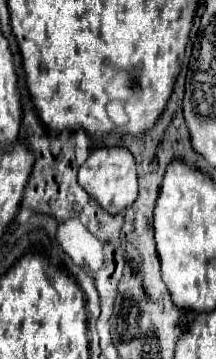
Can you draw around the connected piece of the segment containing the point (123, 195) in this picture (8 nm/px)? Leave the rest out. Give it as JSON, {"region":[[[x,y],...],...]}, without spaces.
{"region":[[[93,148],[87,162],[79,168],[79,184],[93,196],[109,214],[125,212],[137,198],[135,158],[127,148]]]}

